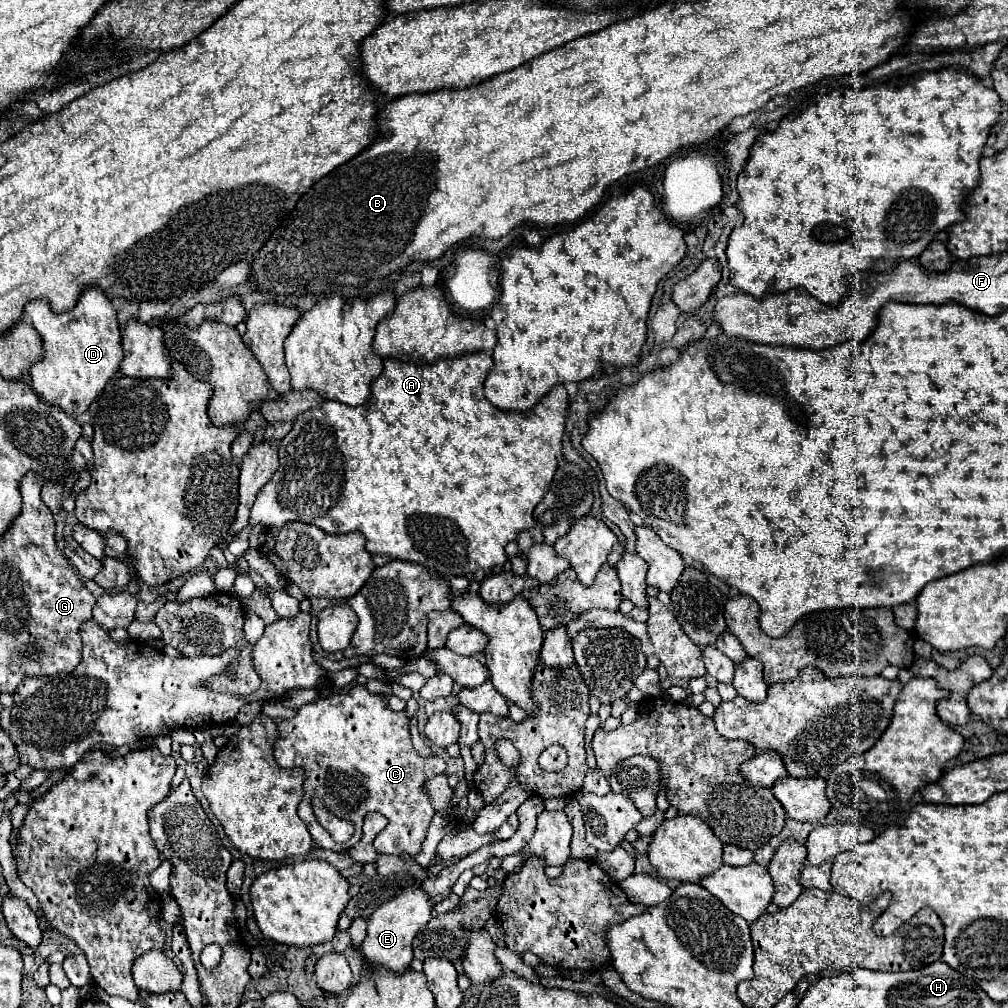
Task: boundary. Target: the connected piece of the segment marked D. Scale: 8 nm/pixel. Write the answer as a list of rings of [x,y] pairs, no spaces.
[[[89,288],[81,294],[79,304],[65,314],[55,314],[45,300],[35,300],[25,306],[25,318],[41,334],[43,350],[45,350],[45,358],[31,368],[31,386],[43,400],[61,408],[69,416],[79,416],[79,414],[87,412],[89,404],[101,396],[105,384],[119,372],[121,362],[123,362],[121,330],[119,330],[117,312],[115,312],[111,300],[99,288]]]

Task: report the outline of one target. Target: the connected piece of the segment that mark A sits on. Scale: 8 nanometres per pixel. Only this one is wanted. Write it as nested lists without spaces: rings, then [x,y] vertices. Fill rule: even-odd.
[[[485,352],[457,356],[451,360],[437,360],[435,364],[413,364],[413,362],[399,362],[399,360],[385,360],[383,372],[379,378],[371,384],[371,398],[369,404],[363,406],[345,406],[341,402],[325,400],[319,408],[311,408],[303,412],[291,432],[281,440],[279,444],[279,468],[271,482],[261,490],[261,496],[257,496],[253,510],[251,510],[251,526],[283,526],[289,520],[299,520],[305,524],[313,524],[327,534],[347,534],[347,532],[361,532],[367,538],[367,552],[371,556],[383,554],[395,560],[409,560],[417,562],[425,568],[435,570],[437,574],[445,578],[475,574],[477,570],[491,570],[495,566],[503,566],[507,560],[505,546],[517,538],[519,532],[531,528],[533,522],[533,510],[543,500],[543,494],[551,486],[551,478],[557,470],[559,458],[563,456],[561,440],[565,434],[565,416],[567,416],[567,390],[565,386],[555,386],[543,400],[529,410],[527,414],[507,414],[503,410],[497,410],[493,404],[485,398],[485,378],[493,370],[493,358]]]

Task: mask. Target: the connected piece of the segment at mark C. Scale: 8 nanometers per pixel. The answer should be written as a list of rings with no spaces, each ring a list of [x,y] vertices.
[[[357,684],[347,694],[333,694],[329,698],[317,700],[313,704],[305,704],[297,710],[291,720],[279,722],[279,740],[275,744],[275,760],[282,768],[305,768],[305,800],[317,796],[329,812],[337,818],[347,820],[355,826],[355,834],[345,844],[337,844],[333,840],[317,840],[317,844],[325,850],[343,852],[349,850],[361,838],[363,818],[369,812],[383,814],[389,824],[383,832],[375,838],[373,846],[379,854],[397,854],[403,852],[419,854],[421,846],[427,838],[429,824],[435,816],[435,810],[429,798],[423,792],[423,782],[437,774],[445,774],[445,760],[443,758],[421,758],[411,744],[409,736],[409,718],[405,712],[393,712],[387,702],[379,694],[371,694],[365,686]]]

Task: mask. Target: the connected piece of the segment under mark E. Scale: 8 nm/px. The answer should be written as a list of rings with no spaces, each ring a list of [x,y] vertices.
[[[405,880],[401,886],[403,886],[403,890],[399,892],[399,896],[391,898],[389,902],[381,904],[375,910],[375,914],[367,922],[369,924],[367,938],[361,944],[367,964],[371,964],[371,966],[379,964],[383,968],[389,968],[389,972],[395,972],[395,974],[405,972],[409,968],[409,964],[413,960],[413,950],[411,950],[413,938],[419,932],[419,928],[431,920],[431,910],[433,910],[429,896],[423,890],[419,890],[417,886],[413,886],[411,880]]]

